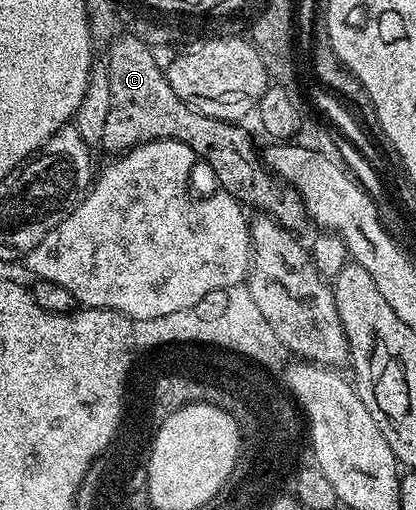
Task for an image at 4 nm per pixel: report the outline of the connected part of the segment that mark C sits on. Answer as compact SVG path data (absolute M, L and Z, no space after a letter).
M121 40L114 45L111 89L113 100L108 107L108 119L104 119L101 143L101 148L107 149L110 155L124 154L149 141L179 141L192 147L195 158L214 172L215 179L222 184L219 186L225 192L247 206L255 205L258 211L273 217L289 233L301 234L301 229L308 225L302 197L291 185L280 183L279 178L267 172L259 146L254 146L245 124L221 121L191 102L180 99L165 76L158 74L150 54L138 41Z

